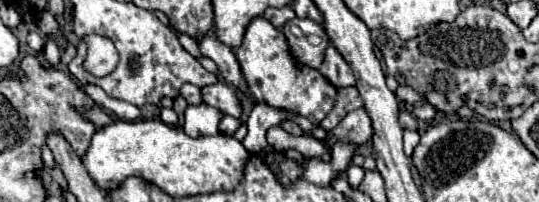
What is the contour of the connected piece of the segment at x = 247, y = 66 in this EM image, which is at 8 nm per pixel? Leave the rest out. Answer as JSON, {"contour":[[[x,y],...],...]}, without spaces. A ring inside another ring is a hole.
{"contour":[[[258,16],[248,24],[244,40],[238,48],[234,48],[234,54],[240,62],[246,84],[258,102],[306,116],[314,126],[318,126],[332,110],[336,102],[336,88],[316,70],[304,70],[304,74],[300,74],[300,70],[292,66],[292,58],[288,58],[284,34],[276,30],[266,18]]]}

